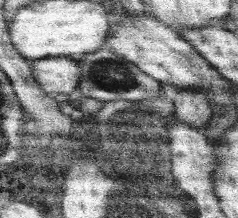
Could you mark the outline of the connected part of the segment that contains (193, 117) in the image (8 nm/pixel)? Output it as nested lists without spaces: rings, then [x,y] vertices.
[[[191,89],[167,90],[168,98],[174,104],[174,116],[182,123],[196,129],[207,124],[212,117],[212,108],[209,106],[207,96],[203,96],[201,92],[193,92]]]

